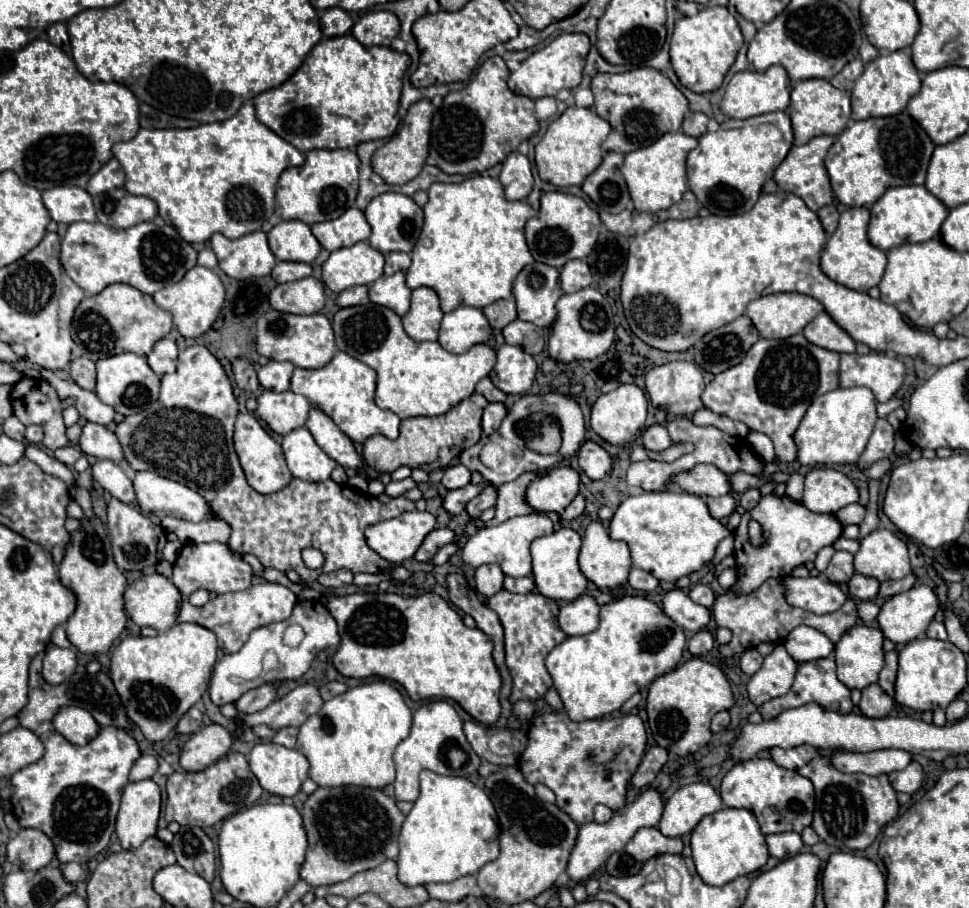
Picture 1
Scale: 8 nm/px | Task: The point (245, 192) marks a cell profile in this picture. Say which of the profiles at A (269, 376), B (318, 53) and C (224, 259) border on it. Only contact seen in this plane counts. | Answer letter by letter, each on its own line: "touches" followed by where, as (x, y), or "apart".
A: apart
B: touches (274, 131)
C: touches (232, 238)

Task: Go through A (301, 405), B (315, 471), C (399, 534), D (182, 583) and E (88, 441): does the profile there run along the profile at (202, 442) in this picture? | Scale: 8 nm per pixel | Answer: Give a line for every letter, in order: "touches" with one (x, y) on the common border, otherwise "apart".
A: apart
B: touches (310, 480)
C: touches (377, 523)
D: touches (233, 549)
E: touches (120, 446)

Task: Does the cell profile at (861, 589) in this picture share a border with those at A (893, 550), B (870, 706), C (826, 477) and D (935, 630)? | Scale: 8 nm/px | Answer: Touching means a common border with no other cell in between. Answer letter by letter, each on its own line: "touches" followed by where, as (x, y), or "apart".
A: touches (869, 576)
B: apart
C: apart
D: apart

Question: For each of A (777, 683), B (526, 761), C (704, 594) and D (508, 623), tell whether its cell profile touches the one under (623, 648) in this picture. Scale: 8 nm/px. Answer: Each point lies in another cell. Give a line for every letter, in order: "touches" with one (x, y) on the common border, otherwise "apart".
A: apart
B: touches (588, 719)
C: apart
D: touches (546, 658)

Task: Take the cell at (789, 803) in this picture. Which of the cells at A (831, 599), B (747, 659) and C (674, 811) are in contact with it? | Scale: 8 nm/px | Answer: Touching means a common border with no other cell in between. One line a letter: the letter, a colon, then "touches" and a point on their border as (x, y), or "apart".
A: apart
B: apart
C: touches (720, 797)

